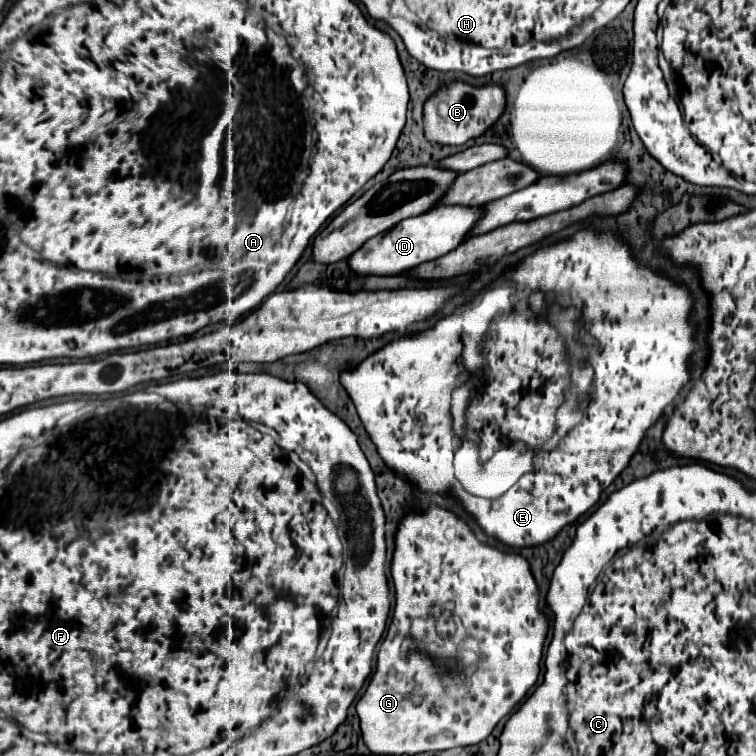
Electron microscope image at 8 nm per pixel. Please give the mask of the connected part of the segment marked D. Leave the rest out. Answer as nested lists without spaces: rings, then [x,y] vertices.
[[[437,206],[421,216],[407,218],[397,226],[393,226],[389,232],[377,234],[369,242],[365,242],[349,258],[349,266],[357,274],[377,274],[377,276],[401,274],[411,268],[417,268],[423,262],[441,258],[443,254],[455,250],[465,240],[469,230],[473,230],[483,212],[485,212],[483,206]]]

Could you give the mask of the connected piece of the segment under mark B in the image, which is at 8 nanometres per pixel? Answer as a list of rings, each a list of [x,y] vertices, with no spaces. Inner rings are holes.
[[[451,80],[439,86],[423,102],[423,134],[429,142],[441,146],[461,146],[471,138],[483,136],[505,112],[505,88],[499,84],[471,86],[461,80]]]

